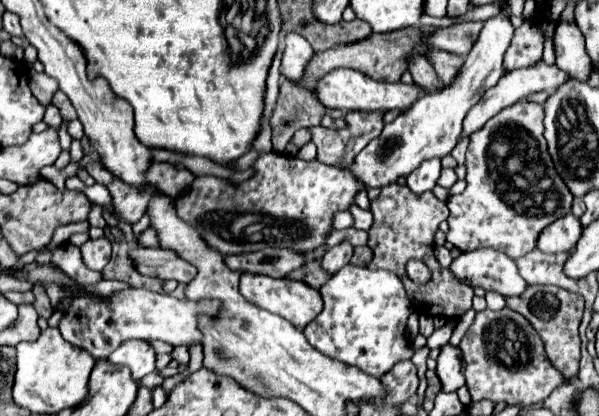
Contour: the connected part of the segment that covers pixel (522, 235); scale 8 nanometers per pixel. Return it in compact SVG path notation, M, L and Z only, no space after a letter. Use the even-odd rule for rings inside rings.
M522 100L522 102L516 102L514 106L508 106L502 112L498 112L494 118L490 118L484 124L484 128L480 128L478 132L474 132L470 136L470 146L466 152L466 168L468 168L466 184L468 186L462 194L452 196L448 200L448 208L450 208L448 242L452 242L460 252L468 252L468 250L476 250L476 248L496 248L516 260L536 248L536 240L548 224L552 224L554 220L558 220L570 212L574 196L568 190L568 186L562 182L562 178L556 174L556 168L548 158L542 120L544 120L544 108L540 104ZM502 128L520 128L520 130L528 132L530 138L536 140L536 144L540 148L540 156L544 158L544 170L546 170L548 180L544 182L544 170L534 180L528 174L526 180L528 180L528 184L540 182L540 188L524 186L524 188L498 190L498 182L492 178L492 172L490 172L488 150Z

